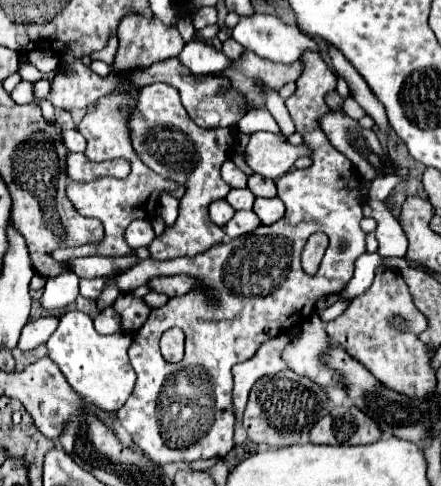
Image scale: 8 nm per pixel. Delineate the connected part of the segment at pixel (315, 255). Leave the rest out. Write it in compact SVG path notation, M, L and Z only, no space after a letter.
M316 232L308 238L308 242L302 250L302 268L304 268L306 274L310 274L310 276L316 274L316 270L320 266L320 260L326 252L326 246L328 246L328 238L322 232Z

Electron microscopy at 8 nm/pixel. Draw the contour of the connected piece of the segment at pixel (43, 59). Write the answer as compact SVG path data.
M37 49L26 54L27 60L33 64L40 72L49 73L53 71L58 63L59 58L57 54L51 53L44 49Z

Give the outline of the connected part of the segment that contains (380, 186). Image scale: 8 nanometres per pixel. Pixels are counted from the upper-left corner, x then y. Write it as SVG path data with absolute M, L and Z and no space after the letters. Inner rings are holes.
M389 174L386 176L378 176L370 183L369 198L385 201L391 194L392 190L401 182L404 182L405 178L397 176L395 174Z

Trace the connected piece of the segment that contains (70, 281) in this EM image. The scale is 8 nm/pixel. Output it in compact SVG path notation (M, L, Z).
M62 272L54 278L48 278L42 296L43 309L51 311L71 305L79 295L79 281L74 272Z

